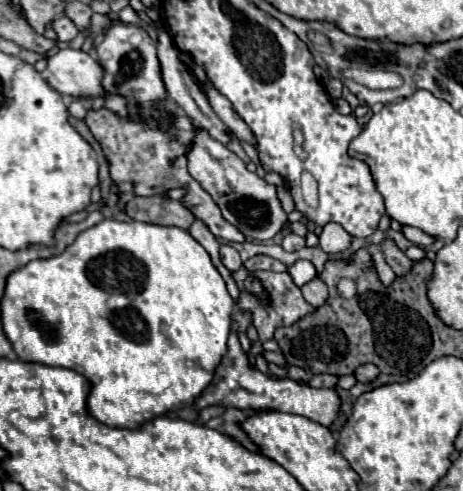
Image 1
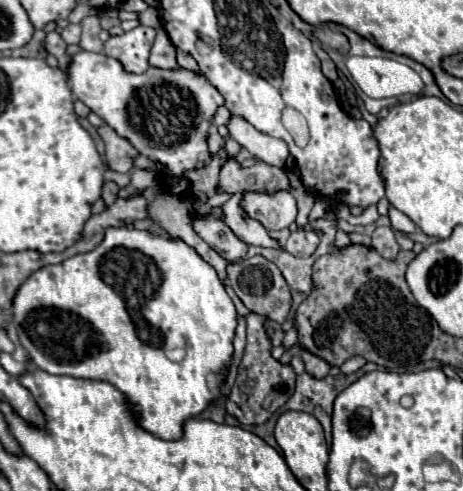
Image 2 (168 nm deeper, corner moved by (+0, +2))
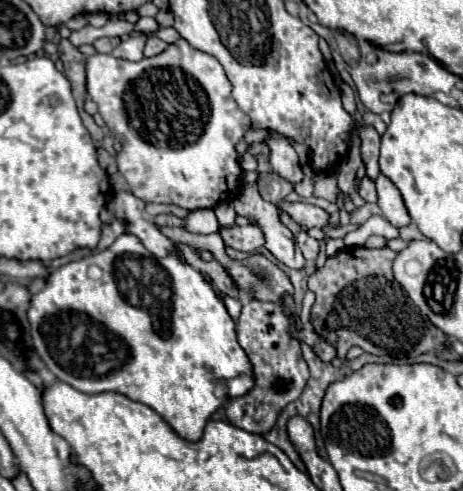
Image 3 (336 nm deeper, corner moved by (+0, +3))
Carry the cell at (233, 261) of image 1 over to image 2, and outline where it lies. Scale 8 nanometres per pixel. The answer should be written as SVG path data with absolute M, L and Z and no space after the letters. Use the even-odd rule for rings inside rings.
M196 217L196 221L192 223L196 223L196 233L226 261L240 261L246 257L248 245L240 241L240 237L236 237L222 219Z

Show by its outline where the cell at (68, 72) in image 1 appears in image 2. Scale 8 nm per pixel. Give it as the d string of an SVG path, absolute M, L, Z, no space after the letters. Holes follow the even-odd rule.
M80 51L72 57L68 79L76 99L86 103L120 137L128 139L140 155L164 165L164 181L172 195L190 197L190 181L184 173L210 163L208 127L216 109L224 105L220 91L202 73L184 67L148 67L144 73L128 73L120 61L104 53Z

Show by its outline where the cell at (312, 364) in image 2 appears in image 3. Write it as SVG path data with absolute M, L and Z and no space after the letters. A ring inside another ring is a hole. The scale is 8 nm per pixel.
M318 340L312 348L314 348L314 354L316 354L322 362L332 362L332 360L336 358L336 350L334 350L334 346L330 346L330 344L324 342L324 340Z

